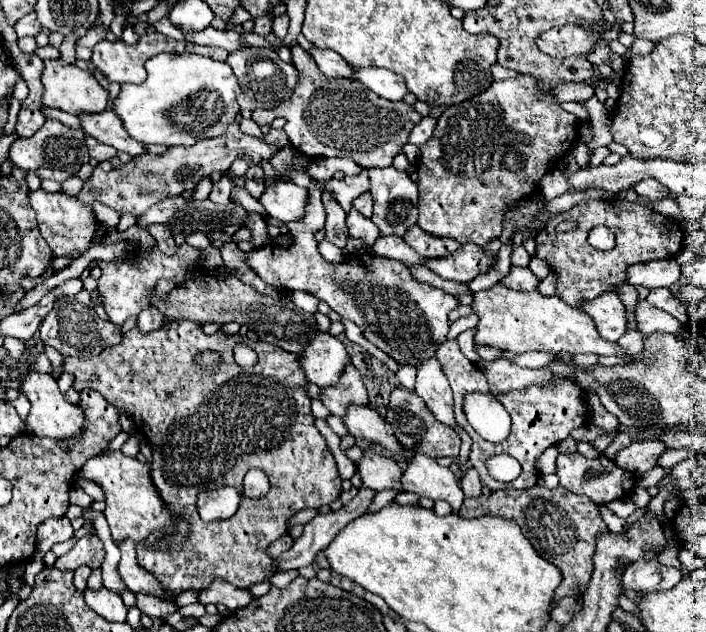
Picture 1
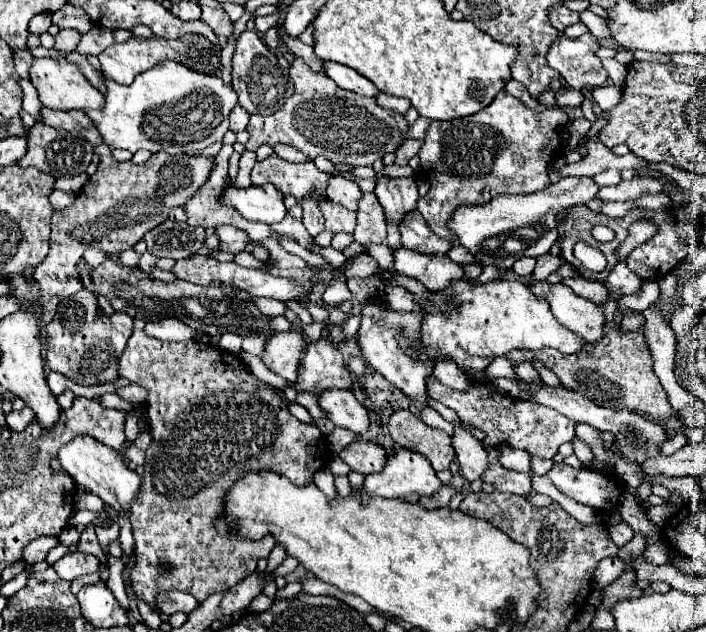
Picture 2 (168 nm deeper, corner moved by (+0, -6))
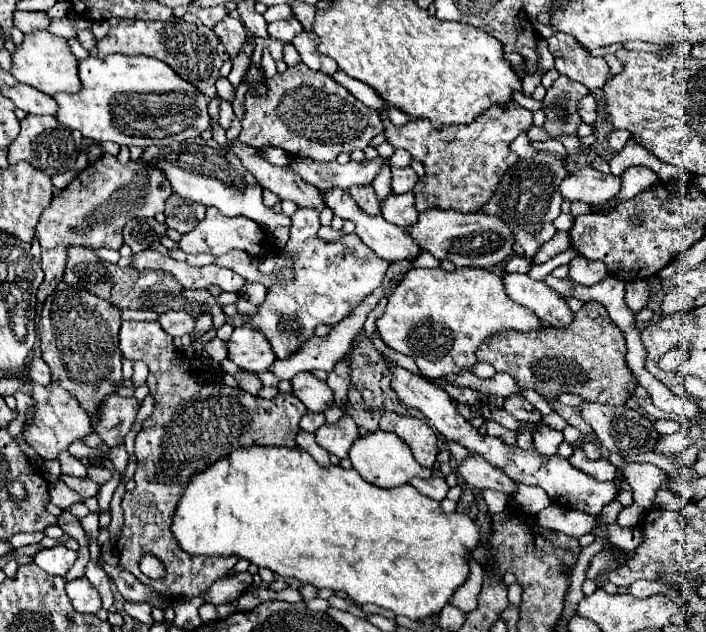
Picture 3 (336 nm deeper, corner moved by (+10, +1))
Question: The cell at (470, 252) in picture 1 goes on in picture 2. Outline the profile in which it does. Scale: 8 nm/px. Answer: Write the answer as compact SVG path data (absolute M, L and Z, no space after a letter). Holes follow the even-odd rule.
M398 248L394 254L394 270L422 282L428 290L438 292L450 286L452 280L464 278L462 264L452 262L448 256L420 254L410 248Z

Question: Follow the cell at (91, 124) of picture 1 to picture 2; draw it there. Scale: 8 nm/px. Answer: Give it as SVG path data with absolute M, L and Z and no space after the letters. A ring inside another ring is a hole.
M40 108L40 118L46 126L52 126L56 130L78 130L92 146L102 144L102 138L98 136L98 130L90 124L90 120L86 118L86 114L82 110L66 110L66 112L56 112L50 108Z

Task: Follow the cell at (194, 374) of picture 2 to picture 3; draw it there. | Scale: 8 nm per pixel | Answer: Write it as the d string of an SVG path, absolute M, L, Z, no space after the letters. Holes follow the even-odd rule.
M122 321L120 339L124 359L144 361L148 365L148 387L150 395L154 397L154 411L142 423L142 431L136 437L136 487L134 491L126 491L122 497L124 527L116 543L120 563L138 581L152 585L166 597L204 595L214 581L232 571L238 555L222 555L212 559L190 555L172 535L170 527L176 505L182 499L190 477L206 471L218 459L228 457L240 447L258 445L294 449L296 435L300 433L300 419L306 413L306 407L294 395L278 395L276 401L266 401L246 393L242 387L198 381L198 367L190 363L190 357L174 347L172 335L168 335L156 321ZM144 553L154 553L164 561L168 571L164 579L150 581L138 569Z

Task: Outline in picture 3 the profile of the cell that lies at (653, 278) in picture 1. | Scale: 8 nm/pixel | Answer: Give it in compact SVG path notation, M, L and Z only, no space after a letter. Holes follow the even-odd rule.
M574 257L570 261L570 279L580 285L596 285L608 275L608 267L602 261L586 261L584 257Z

